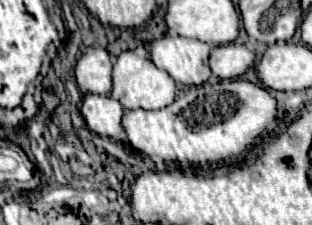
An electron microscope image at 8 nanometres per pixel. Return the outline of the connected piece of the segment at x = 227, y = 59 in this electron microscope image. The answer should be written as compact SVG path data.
M237 43L219 45L211 51L209 57L211 71L221 79L241 77L253 65L253 61L255 61L255 53L245 45L237 45Z

